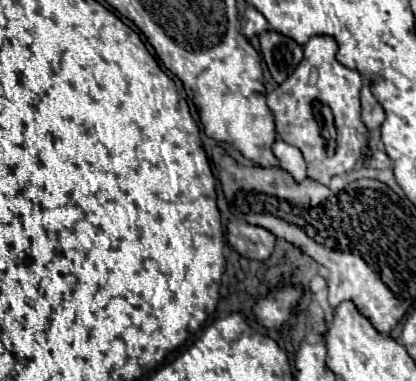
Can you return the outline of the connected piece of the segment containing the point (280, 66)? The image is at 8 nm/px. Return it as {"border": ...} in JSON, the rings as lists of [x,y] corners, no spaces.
{"border":[[[264,31],[260,35],[260,51],[276,83],[286,81],[302,61],[302,47],[278,31]]]}

